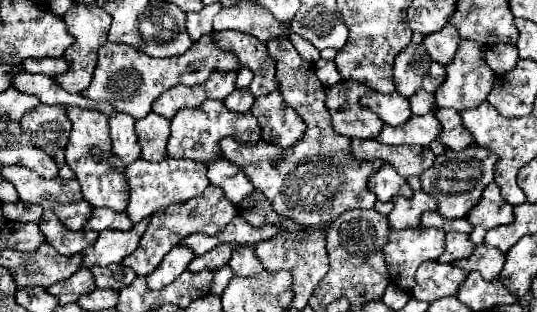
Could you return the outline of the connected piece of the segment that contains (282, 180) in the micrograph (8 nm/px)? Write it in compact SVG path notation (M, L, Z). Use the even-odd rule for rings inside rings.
M274 38L266 44L266 48L276 64L278 92L282 94L284 102L288 102L288 106L294 108L304 120L306 132L290 148L270 146L268 142L242 144L228 136L218 142L222 156L244 170L254 188L264 192L272 202L276 214L296 222L306 230L322 228L346 210L372 208L376 196L366 188L366 182L368 176L382 166L382 162L358 162L350 154L350 138L344 138L332 130L330 114L324 108L324 86L316 78L314 64L302 60L288 38Z

